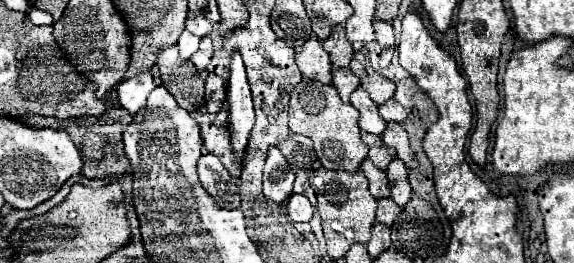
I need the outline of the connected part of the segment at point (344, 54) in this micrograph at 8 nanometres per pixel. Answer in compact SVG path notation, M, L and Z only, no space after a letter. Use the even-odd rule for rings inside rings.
M343 25L333 27L333 33L331 33L329 39L323 41L323 47L325 47L325 51L329 53L333 67L347 67L347 65L349 65L349 61L351 61L351 57L353 57L353 47L351 47L351 43L345 39Z

